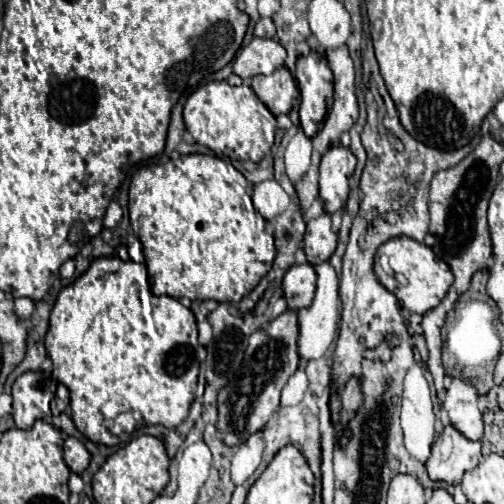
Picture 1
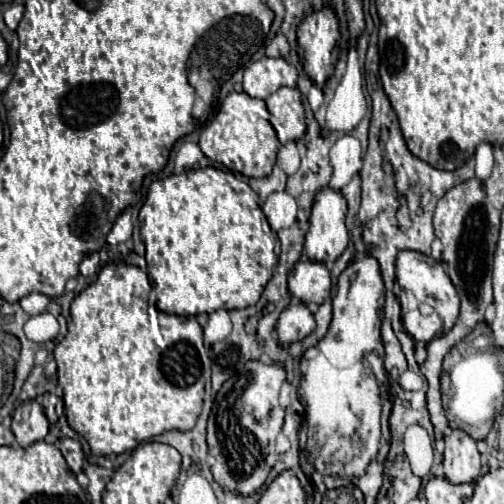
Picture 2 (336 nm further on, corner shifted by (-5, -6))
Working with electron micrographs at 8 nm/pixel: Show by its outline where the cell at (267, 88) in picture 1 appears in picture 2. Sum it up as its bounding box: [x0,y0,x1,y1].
[265,88,305,144]

